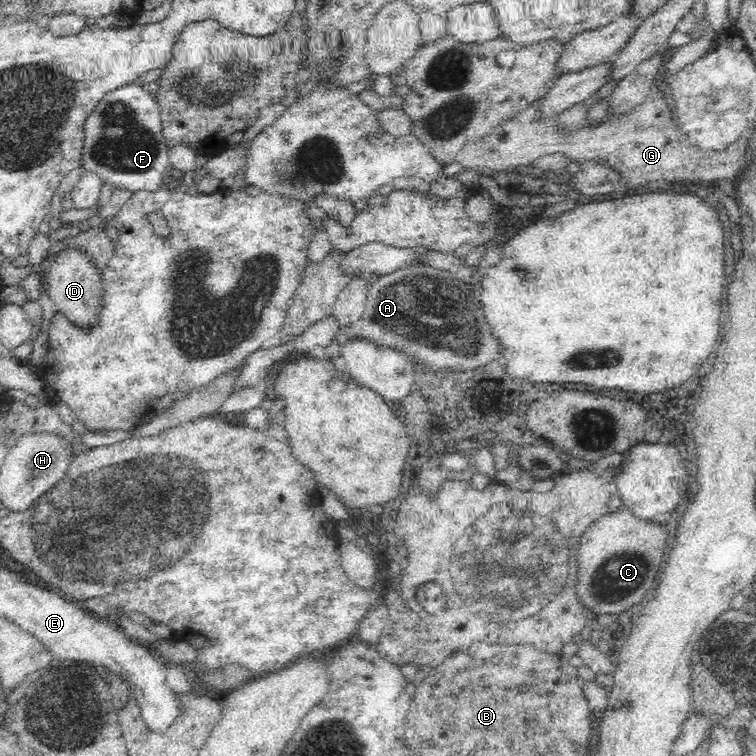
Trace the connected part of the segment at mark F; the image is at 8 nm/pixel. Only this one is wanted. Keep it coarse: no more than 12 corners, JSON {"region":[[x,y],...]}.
{"region":[[136,82],[85,118],[81,167],[156,192],[172,176],[155,97]]}

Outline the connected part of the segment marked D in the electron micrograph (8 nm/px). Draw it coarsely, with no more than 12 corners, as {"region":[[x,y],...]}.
{"region":[[59,250],[47,270],[54,310],[87,329],[101,311],[101,272]]}

